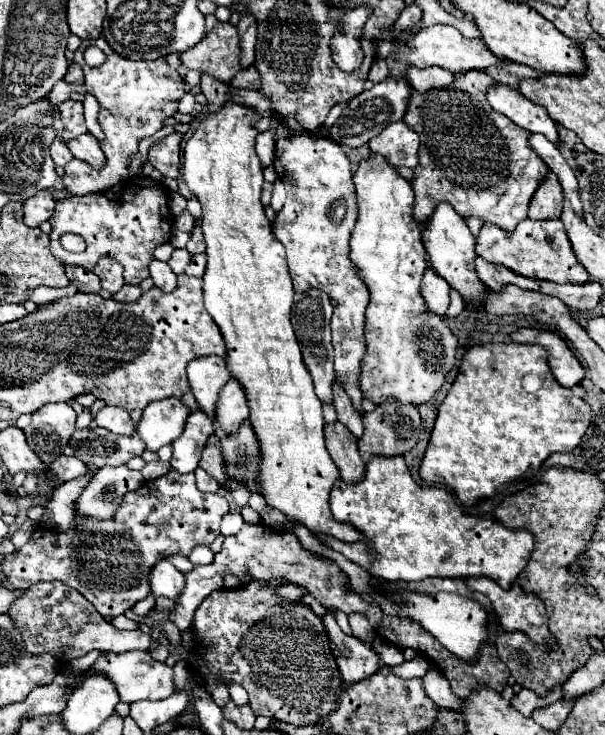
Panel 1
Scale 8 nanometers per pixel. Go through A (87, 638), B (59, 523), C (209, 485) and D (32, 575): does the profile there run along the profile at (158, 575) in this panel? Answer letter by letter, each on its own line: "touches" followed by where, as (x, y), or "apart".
A: apart
B: apart
C: apart
D: touches (150, 573)

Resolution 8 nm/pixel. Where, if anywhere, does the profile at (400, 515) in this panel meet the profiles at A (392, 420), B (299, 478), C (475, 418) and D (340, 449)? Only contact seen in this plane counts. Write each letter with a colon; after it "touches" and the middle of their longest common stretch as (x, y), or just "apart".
A: touches (383, 457)
B: touches (342, 521)
C: touches (451, 493)
D: touches (355, 482)

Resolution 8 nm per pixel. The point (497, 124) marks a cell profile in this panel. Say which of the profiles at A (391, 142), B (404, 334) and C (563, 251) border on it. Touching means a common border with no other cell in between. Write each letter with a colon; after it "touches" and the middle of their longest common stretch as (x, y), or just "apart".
A: touches (419, 140)
B: touches (411, 207)
C: touches (504, 230)

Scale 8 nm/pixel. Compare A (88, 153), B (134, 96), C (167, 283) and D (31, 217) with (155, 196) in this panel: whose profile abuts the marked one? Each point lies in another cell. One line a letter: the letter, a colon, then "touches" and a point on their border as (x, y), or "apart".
A: apart
B: touches (87, 194)
C: touches (148, 265)
D: touches (52, 211)

